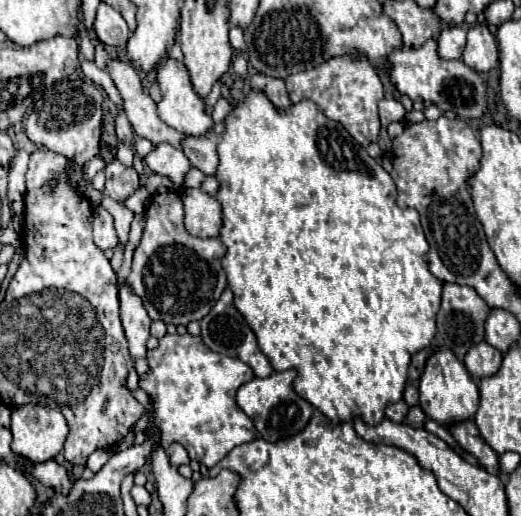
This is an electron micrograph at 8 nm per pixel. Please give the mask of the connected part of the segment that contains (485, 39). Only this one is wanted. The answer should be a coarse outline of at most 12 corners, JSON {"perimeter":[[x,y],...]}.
{"perimeter":[[472,26],[462,62],[476,72],[498,66],[488,26]]}

